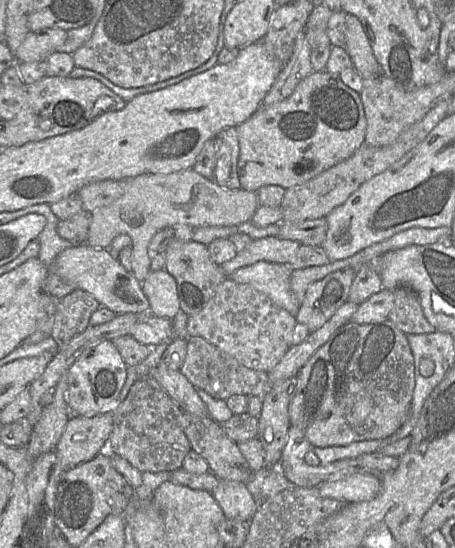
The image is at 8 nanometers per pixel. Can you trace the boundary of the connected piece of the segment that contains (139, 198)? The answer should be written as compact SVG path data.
M191 168L169 174L143 174L126 181L125 192L119 199L91 212L87 244L108 249L118 235L130 236L132 274L140 282L151 272L149 244L158 231L177 224L192 228L234 226L249 222L258 208L255 192L222 188L214 179L207 179Z

